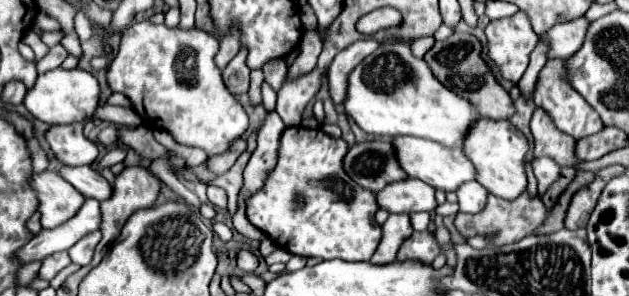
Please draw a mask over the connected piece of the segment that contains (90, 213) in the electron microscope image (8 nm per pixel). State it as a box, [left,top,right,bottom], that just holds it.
[18,198,100,264]

